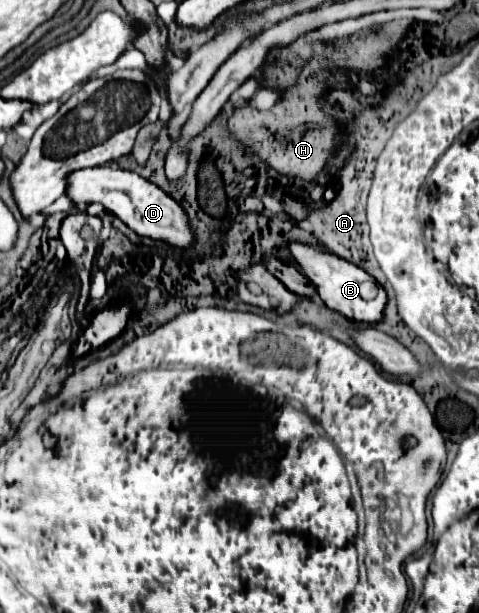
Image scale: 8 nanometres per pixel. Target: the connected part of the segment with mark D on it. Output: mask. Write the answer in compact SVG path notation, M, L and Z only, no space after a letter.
M115 164L75 170L69 176L67 196L79 210L85 210L89 204L101 204L107 212L119 216L119 220L123 220L139 236L161 240L175 248L187 248L195 244L195 230L191 230L191 222L187 222L187 214L183 214L181 206L153 182Z

